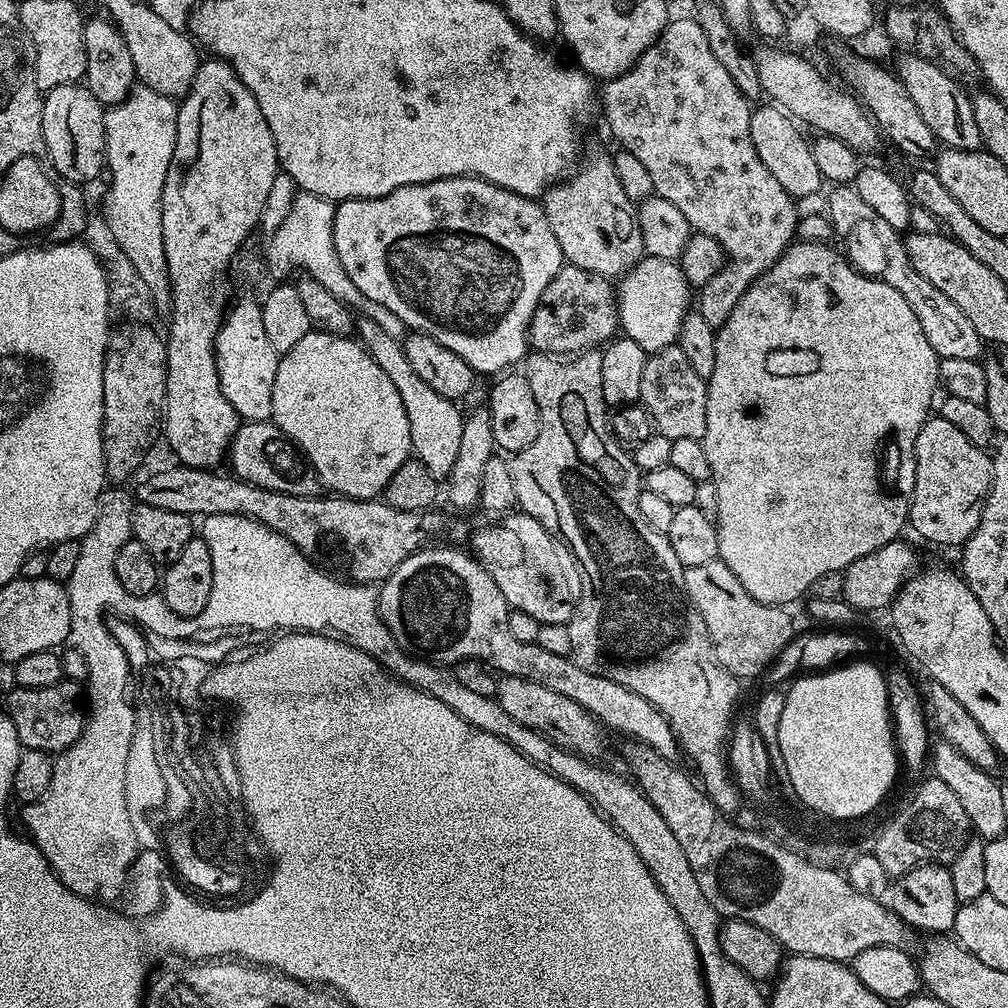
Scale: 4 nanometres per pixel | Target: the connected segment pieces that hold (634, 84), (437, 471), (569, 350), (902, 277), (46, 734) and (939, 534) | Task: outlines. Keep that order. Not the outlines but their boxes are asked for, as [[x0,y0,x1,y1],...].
[[602,18,798,330],[354,318,465,482],[528,263,620,356],[826,185,984,359],[6,679,86,754],[908,418,992,546]]

